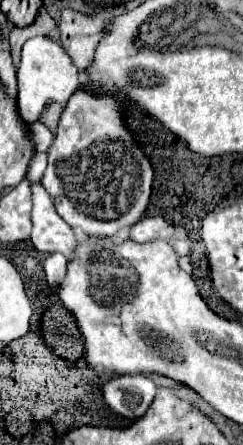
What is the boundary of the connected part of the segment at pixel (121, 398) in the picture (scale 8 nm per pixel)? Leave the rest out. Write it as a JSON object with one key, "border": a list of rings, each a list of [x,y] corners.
{"border":[[[118,375],[106,381],[102,391],[106,405],[114,413],[126,419],[138,419],[148,411],[156,395],[156,385],[146,375]]]}

